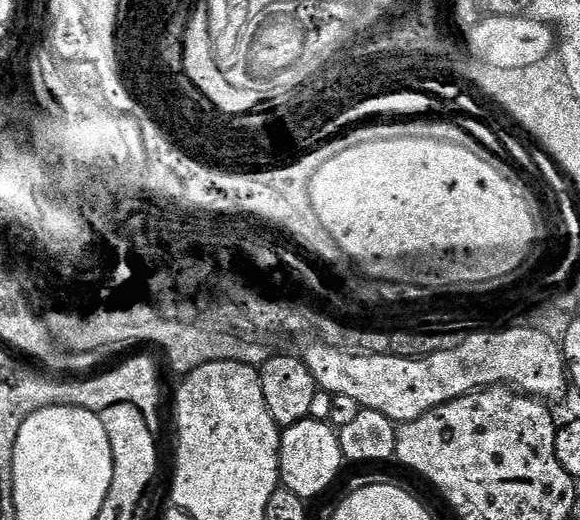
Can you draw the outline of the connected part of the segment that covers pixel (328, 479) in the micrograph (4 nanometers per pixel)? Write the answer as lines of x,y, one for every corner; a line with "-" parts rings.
299,421
287,426
280,435
280,479
283,488
305,499
320,497
336,481
346,462
340,446
340,434
329,422

